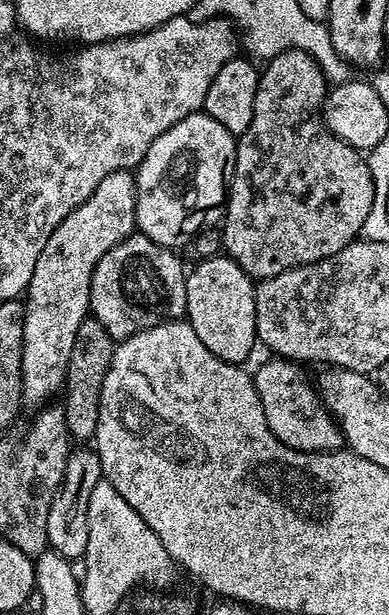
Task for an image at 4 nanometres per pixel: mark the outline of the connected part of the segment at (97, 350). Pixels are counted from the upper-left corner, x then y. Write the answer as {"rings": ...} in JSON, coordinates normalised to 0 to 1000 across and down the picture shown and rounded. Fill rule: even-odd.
{"rings":[[[219,515],[190,551],[190,563],[180,571],[180,589],[172,590],[172,610],[159,634],[159,657],[175,706],[188,715],[216,720],[239,715],[249,701],[252,655],[260,646],[262,620],[280,600],[283,584],[290,580],[296,559],[288,548],[247,515]]]}

